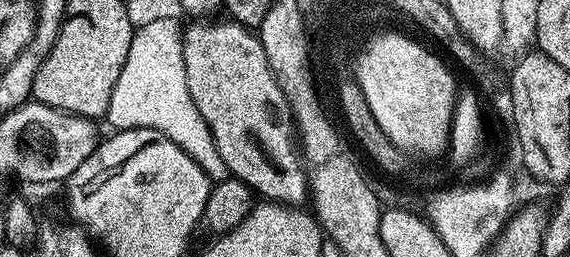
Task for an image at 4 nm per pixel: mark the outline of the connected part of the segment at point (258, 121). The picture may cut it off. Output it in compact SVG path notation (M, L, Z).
M194 21L191 27L185 28L182 36L184 77L188 81L188 93L192 93L192 101L208 125L216 141L216 149L220 149L220 157L224 157L227 172L233 178L247 183L250 190L263 200L287 205L305 204L308 199L308 180L292 136L290 107L268 65L259 36L233 21L214 22L218 21Z

